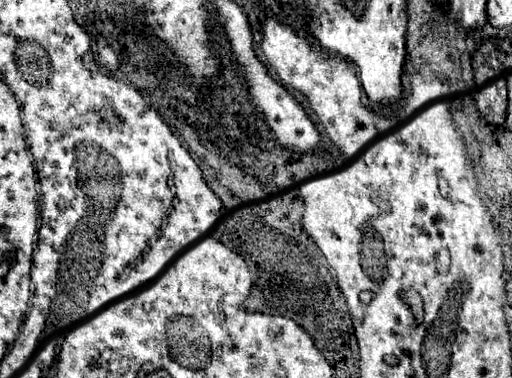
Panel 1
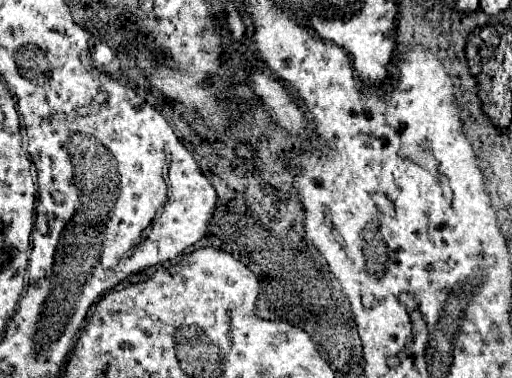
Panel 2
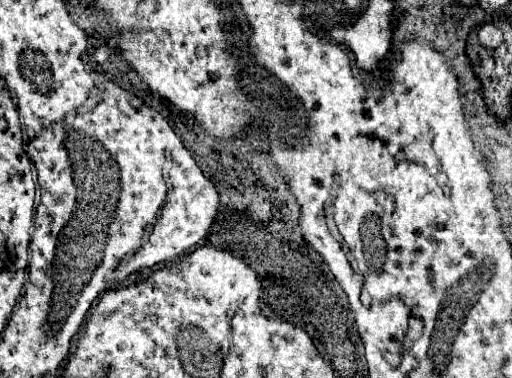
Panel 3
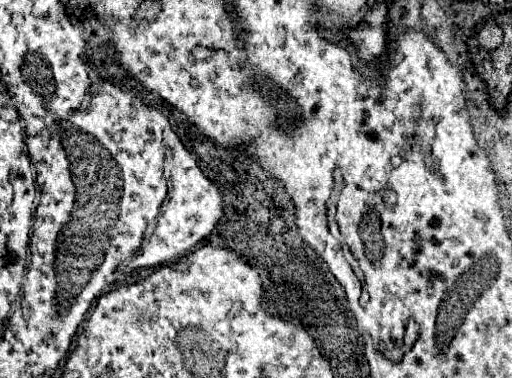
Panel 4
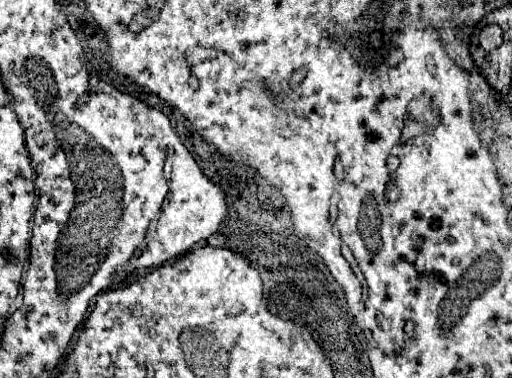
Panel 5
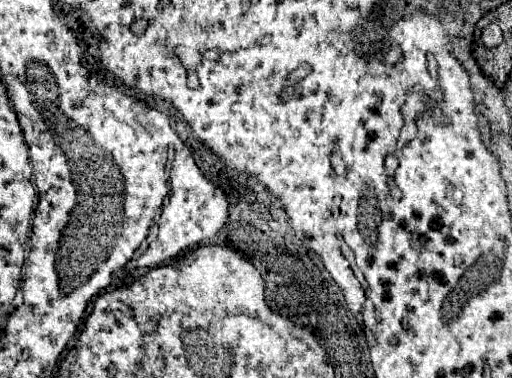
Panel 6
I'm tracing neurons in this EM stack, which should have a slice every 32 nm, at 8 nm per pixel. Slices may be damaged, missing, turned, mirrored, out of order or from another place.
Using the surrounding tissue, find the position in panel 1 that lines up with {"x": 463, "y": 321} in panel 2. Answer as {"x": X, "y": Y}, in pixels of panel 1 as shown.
{"x": 461, "y": 317}

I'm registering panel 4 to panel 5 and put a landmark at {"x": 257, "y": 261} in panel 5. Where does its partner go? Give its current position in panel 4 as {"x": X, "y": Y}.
{"x": 257, "y": 261}

